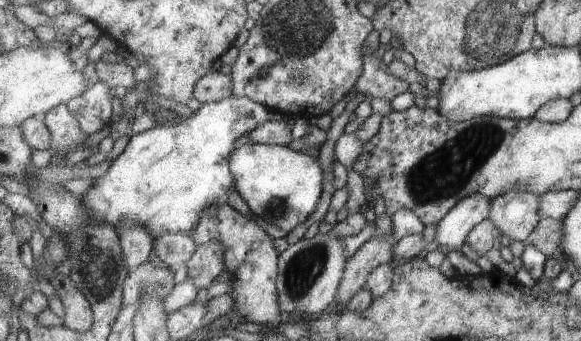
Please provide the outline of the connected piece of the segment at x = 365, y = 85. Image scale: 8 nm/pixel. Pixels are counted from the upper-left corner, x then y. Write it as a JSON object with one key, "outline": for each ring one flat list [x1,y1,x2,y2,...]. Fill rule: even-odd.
{"outline":[[367,51,365,55,367,64,359,83,351,90,352,94,361,93,372,95,387,101,394,100,398,94,404,94,410,90,410,83,392,76,388,72,388,65,382,59,376,58,376,54]]}

